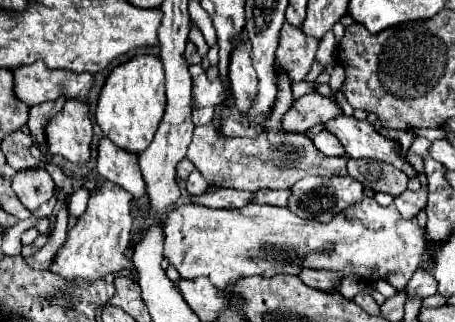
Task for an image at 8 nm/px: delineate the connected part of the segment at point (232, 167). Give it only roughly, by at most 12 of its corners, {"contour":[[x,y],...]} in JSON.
{"contour":[[304,134],[208,138],[188,160],[236,190],[292,188],[304,176],[348,174]]}

